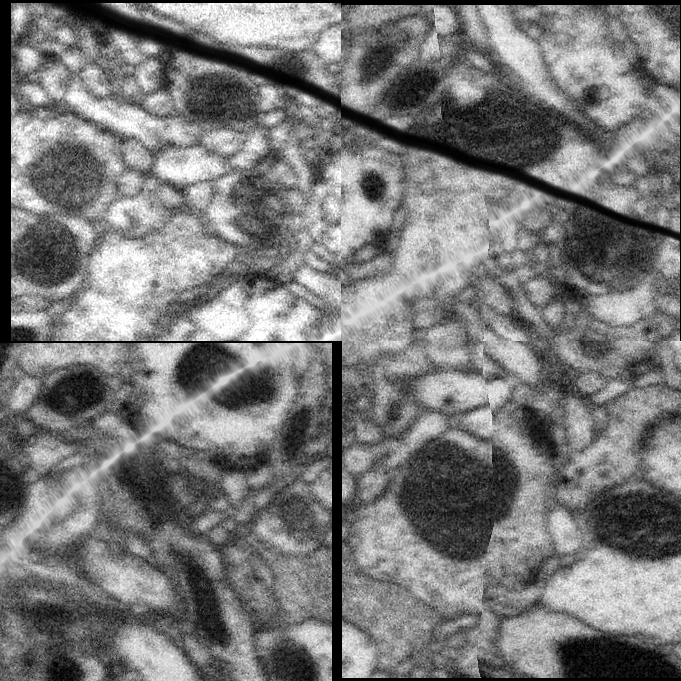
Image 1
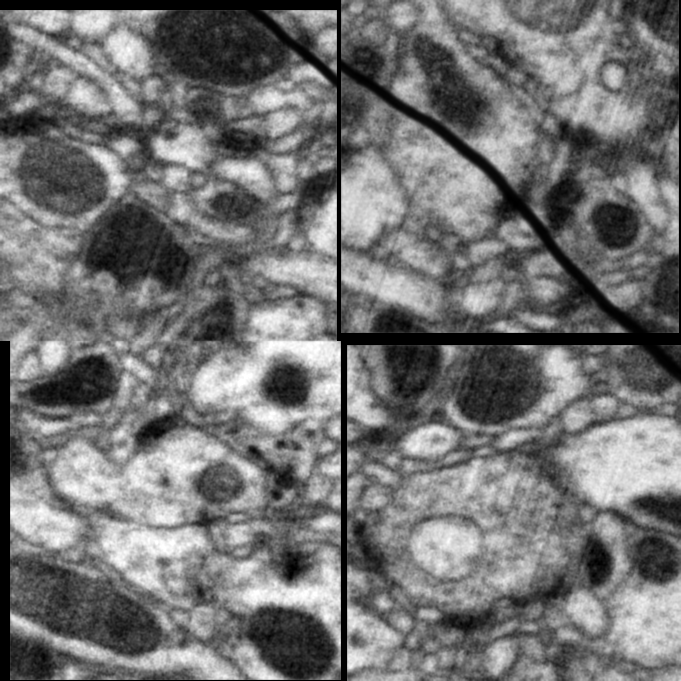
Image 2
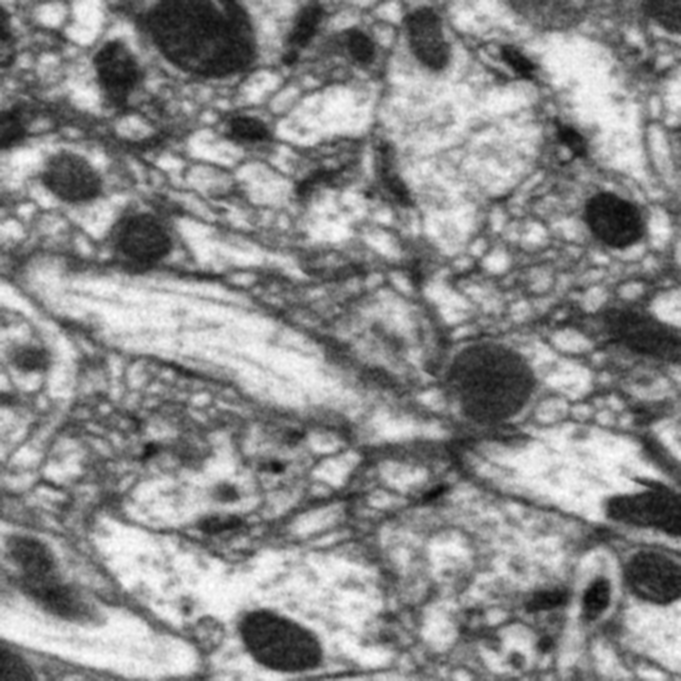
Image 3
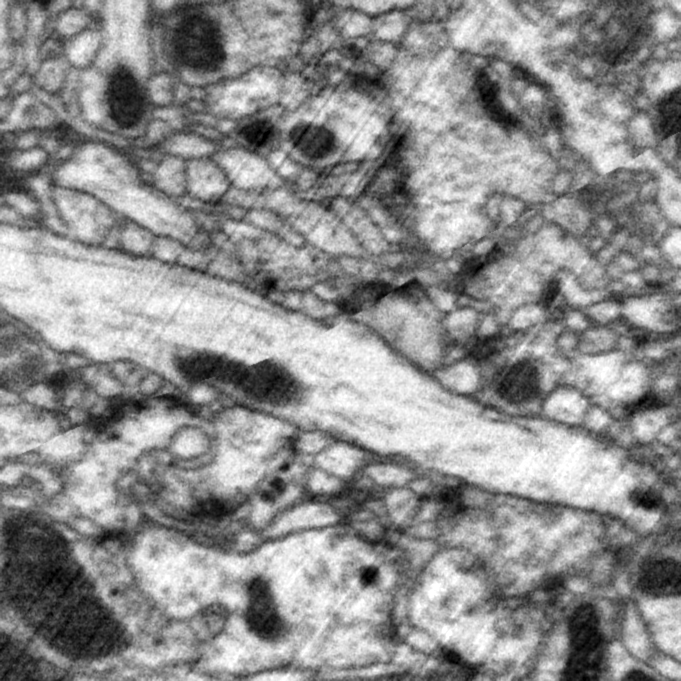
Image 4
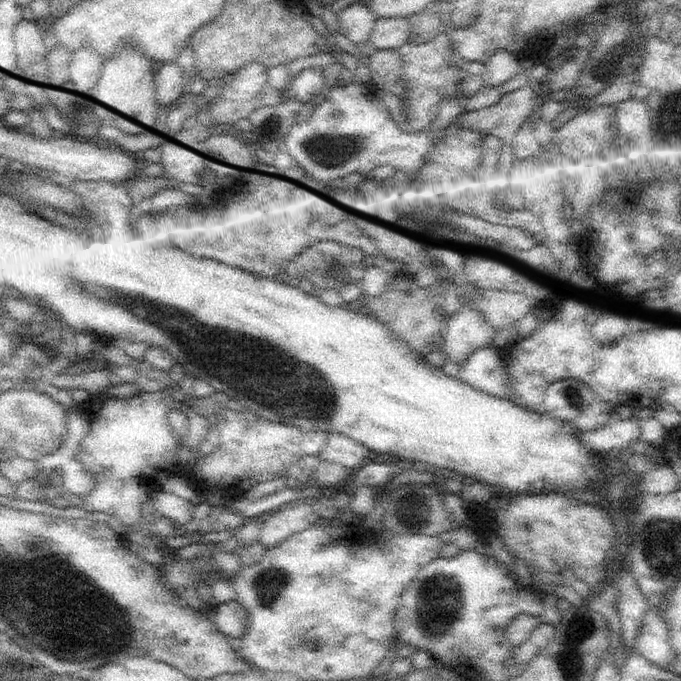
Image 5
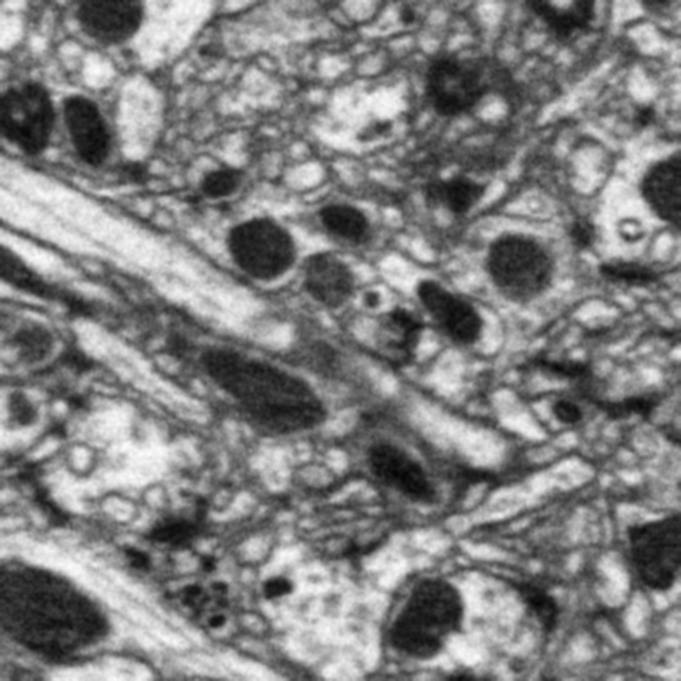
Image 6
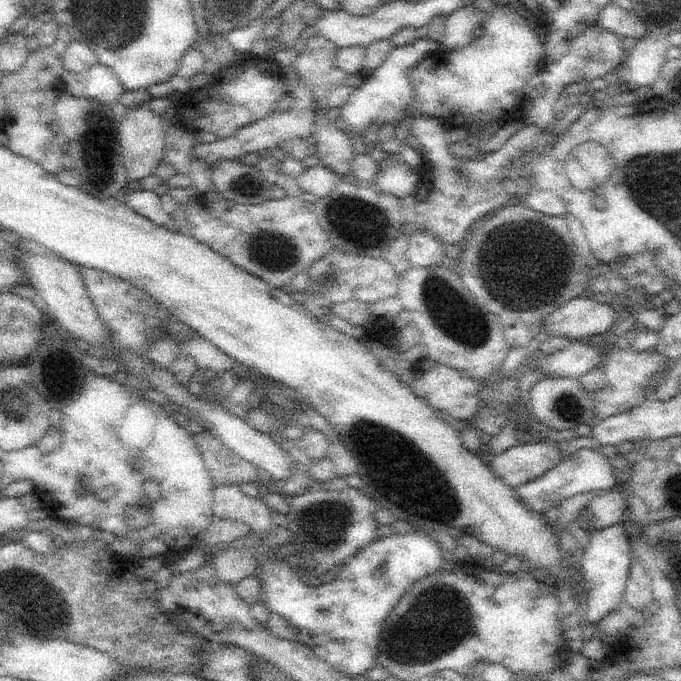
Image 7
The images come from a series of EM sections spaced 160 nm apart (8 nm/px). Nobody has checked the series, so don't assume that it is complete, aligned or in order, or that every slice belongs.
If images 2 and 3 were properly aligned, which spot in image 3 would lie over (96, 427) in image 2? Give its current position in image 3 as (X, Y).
(92, 436)

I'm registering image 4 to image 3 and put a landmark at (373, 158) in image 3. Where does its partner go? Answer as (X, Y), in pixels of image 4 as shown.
(372, 167)

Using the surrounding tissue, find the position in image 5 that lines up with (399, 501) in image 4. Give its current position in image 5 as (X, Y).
(399, 494)

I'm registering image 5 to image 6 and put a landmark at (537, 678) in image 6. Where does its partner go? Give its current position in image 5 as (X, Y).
(544, 672)

